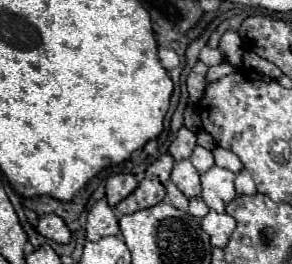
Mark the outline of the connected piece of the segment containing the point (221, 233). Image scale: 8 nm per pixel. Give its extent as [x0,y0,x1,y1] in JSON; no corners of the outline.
[203,210,237,248]

